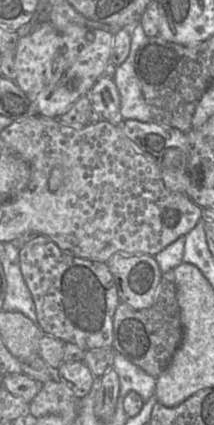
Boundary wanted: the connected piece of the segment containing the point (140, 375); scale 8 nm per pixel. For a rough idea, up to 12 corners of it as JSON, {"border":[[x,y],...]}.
{"border":[[114,352],[118,399],[129,392],[144,402],[154,396],[156,378]]}

